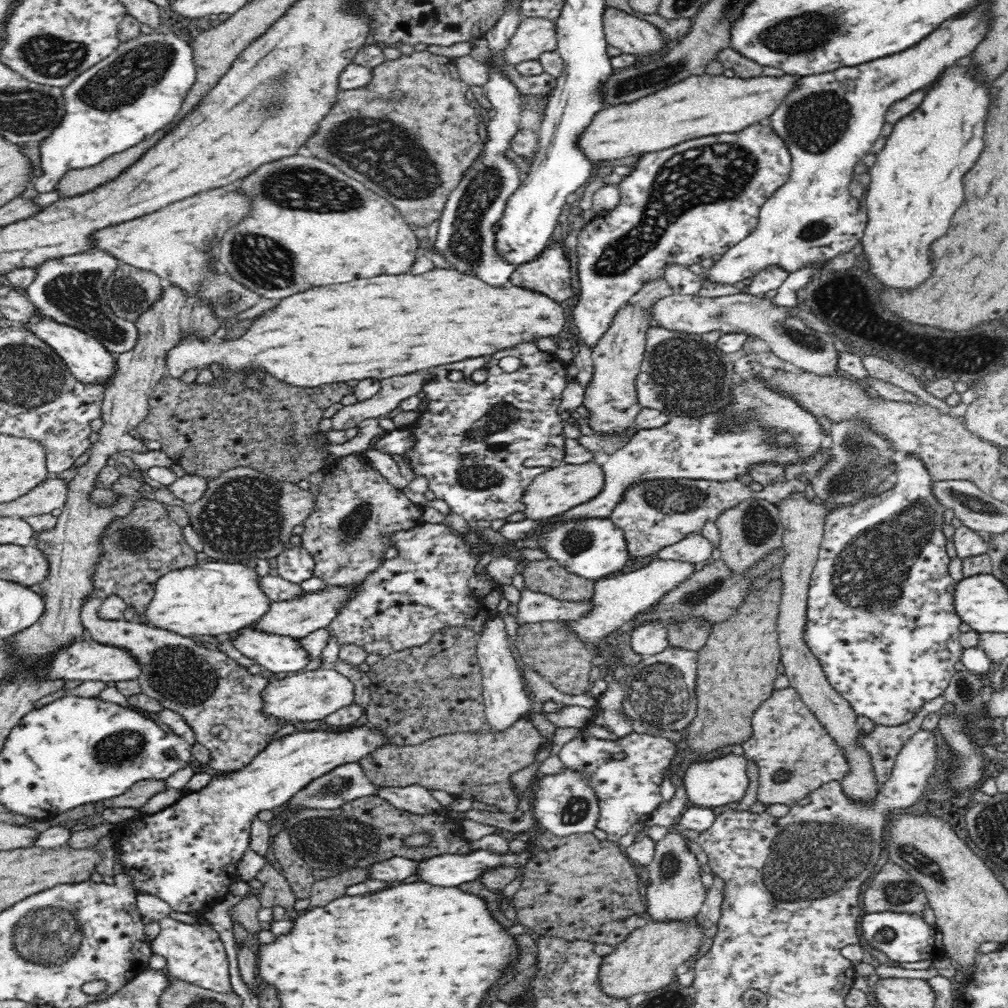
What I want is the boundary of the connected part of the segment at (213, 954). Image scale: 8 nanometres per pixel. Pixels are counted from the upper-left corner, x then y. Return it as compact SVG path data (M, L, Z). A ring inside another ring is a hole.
M170 917L161 918L157 923L160 926L160 932L150 941L150 946L154 954L160 954L165 958L168 977L218 993L232 991L228 981L226 949L214 929L200 921L184 924Z

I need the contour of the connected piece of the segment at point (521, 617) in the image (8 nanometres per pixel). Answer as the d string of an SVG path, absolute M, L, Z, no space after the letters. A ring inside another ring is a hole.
M518 571L513 574L511 584L520 590L518 609L514 616L518 627L537 622L576 620L586 610L590 610L590 600L560 601L542 592L528 590L525 587L523 576Z

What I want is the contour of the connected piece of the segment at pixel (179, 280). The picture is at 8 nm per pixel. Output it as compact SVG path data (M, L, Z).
M218 187L165 206L156 212L96 230L91 235L92 252L101 250L126 264L140 270L148 270L167 283L175 284L192 297L212 303L220 320L232 320L240 312L256 304L259 296L242 284L226 278L220 270L212 274L208 270L211 241L222 238L226 230L238 224L250 210L248 197L231 187Z

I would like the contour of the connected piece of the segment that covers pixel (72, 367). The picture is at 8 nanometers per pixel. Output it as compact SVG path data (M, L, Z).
M36 314L28 322L20 324L28 331L34 333L40 341L52 347L68 366L69 372L80 382L91 383L92 385L106 384L106 380L114 375L116 364L115 355L106 350L103 343L96 338L86 334L83 330L78 330L74 326L68 326L62 322L56 322L53 318L45 314Z

